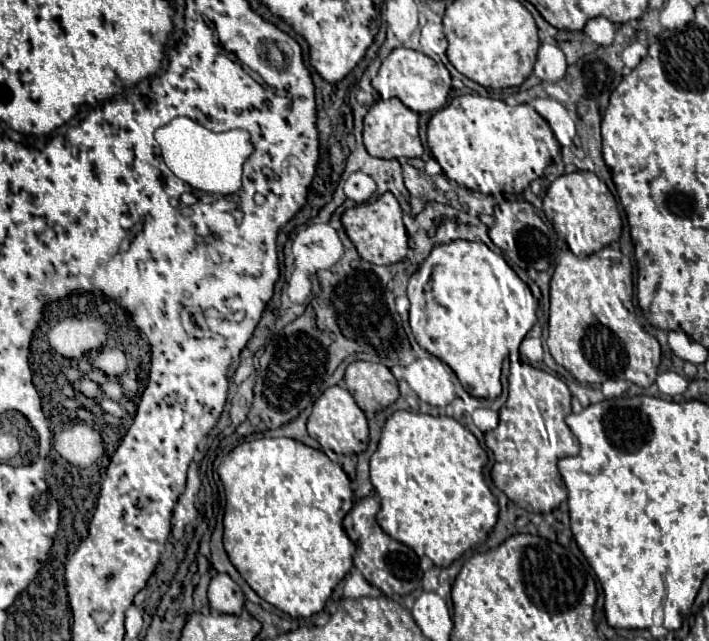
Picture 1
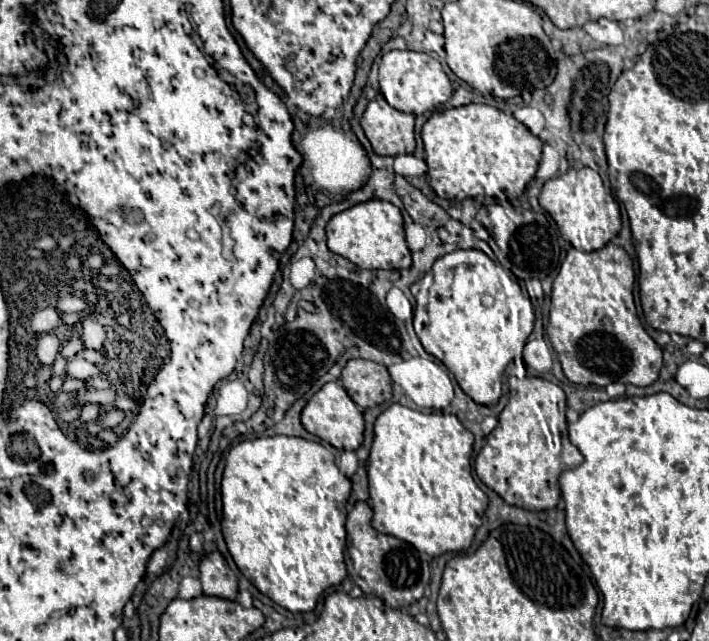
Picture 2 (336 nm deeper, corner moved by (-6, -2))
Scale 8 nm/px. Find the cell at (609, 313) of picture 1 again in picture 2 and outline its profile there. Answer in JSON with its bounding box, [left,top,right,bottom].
[546,243,663,387]

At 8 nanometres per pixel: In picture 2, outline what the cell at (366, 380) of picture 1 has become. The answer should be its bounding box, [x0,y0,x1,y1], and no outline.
[341,359,393,409]

